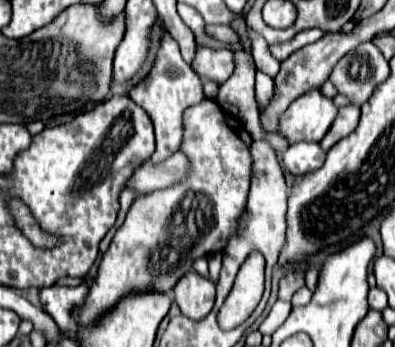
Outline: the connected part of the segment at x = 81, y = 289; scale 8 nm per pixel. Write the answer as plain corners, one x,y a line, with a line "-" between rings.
85,279
76,287
52,284
48,288
40,288
40,304
42,310
48,312
58,328
72,328
72,310
84,302
84,292
88,292
92,279

